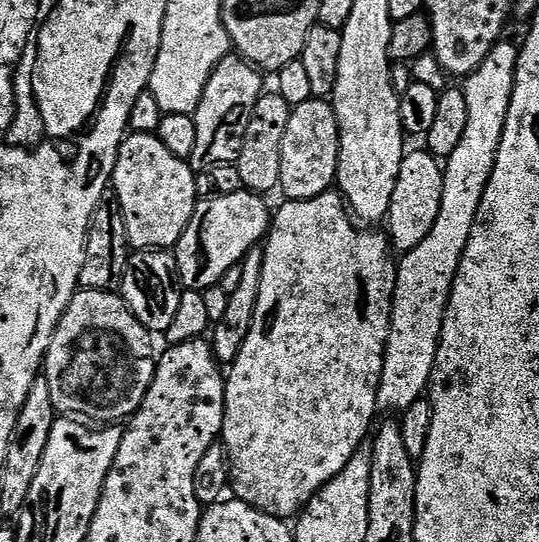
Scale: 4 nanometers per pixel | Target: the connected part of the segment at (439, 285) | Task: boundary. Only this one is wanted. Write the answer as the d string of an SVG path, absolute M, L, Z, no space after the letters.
M500 41L495 44L489 57L477 65L475 72L462 80L465 105L469 108L469 122L465 125L465 133L461 136L457 149L453 149L443 167L441 213L437 213L437 221L433 221L429 237L425 237L425 241L421 241L421 245L413 250L402 252L395 269L391 328L383 354L383 372L377 393L380 412L404 413L415 402L422 400L428 390L451 286L461 265L469 233L473 233L477 205L481 205L485 185L489 185L489 177L497 161L501 133L505 133L505 117L509 113L509 101L513 97L518 60L519 47Z

